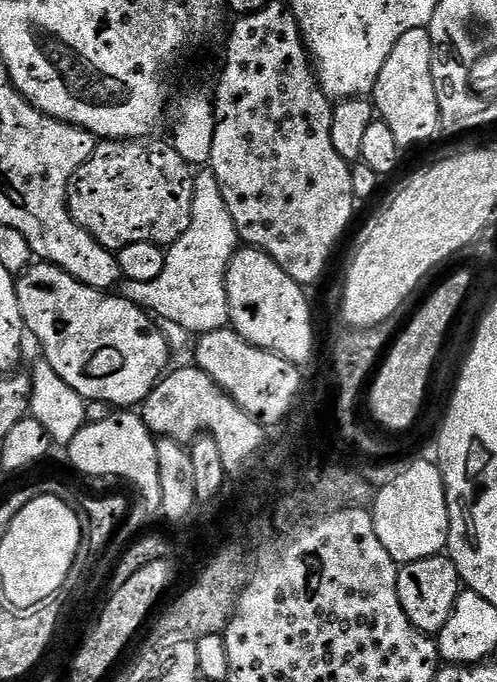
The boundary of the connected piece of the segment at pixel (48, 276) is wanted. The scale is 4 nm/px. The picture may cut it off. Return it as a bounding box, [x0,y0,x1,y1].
[16,262,169,410]

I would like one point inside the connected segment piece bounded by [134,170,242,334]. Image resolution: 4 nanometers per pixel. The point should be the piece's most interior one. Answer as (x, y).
(191, 290)

